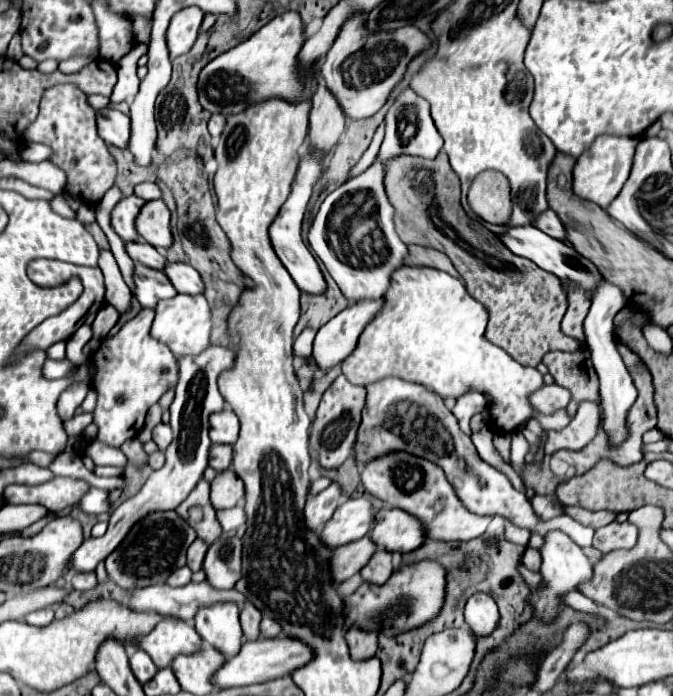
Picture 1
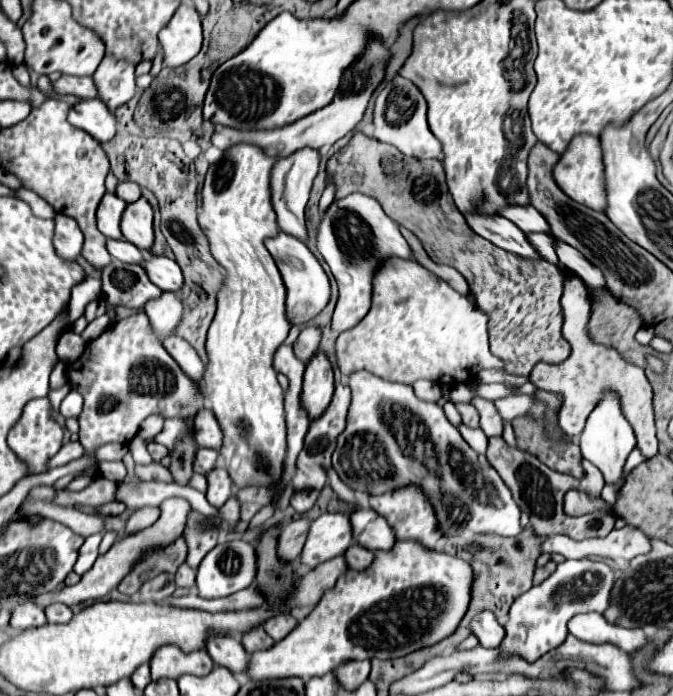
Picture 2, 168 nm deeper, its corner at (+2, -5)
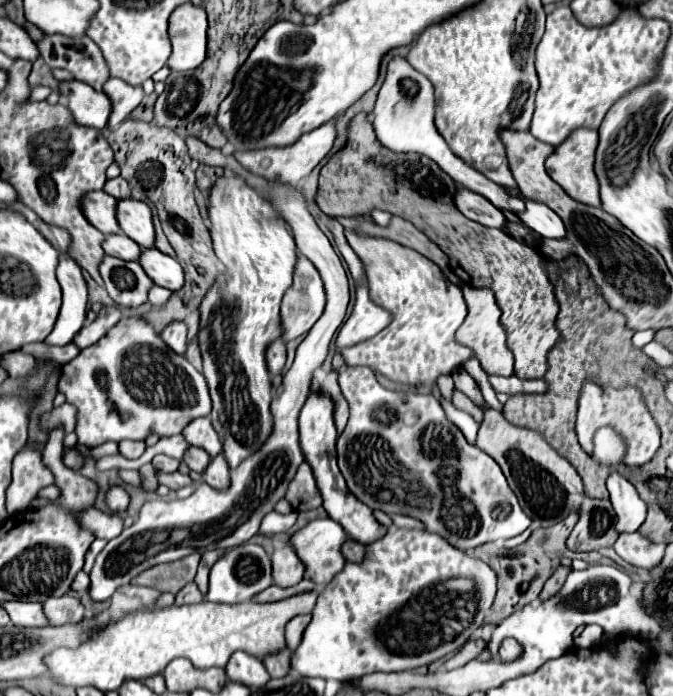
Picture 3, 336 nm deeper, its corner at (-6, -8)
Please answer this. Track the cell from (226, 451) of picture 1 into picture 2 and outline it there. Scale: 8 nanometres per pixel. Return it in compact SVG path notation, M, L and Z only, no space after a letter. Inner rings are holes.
M199 449L197 461L195 461L197 473L207 475L207 473L217 465L217 457L219 457L219 453L217 453L215 449Z

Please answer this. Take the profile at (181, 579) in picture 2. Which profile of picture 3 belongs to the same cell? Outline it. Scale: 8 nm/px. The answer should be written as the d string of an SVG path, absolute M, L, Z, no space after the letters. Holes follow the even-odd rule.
M195 582L187 584L181 592L175 594L175 604L177 606L183 606L183 604L199 604L201 600L203 600L203 594L199 592L199 588L197 588Z

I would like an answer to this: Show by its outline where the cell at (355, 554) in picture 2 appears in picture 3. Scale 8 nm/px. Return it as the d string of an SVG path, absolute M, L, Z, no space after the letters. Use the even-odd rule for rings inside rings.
M345 540L341 546L341 554L347 562L361 562L365 556L365 546L355 540Z

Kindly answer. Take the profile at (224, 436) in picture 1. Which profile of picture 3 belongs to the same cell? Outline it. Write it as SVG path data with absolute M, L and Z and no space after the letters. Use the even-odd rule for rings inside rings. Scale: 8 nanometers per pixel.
M197 418L191 424L185 426L185 430L181 432L181 436L187 440L187 444L191 446L199 446L203 448L209 456L217 456L221 452L221 440L217 436L217 432L211 426L209 418Z

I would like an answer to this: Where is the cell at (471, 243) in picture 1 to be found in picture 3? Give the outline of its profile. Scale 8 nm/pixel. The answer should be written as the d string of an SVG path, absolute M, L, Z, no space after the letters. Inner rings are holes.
M357 114L349 122L349 138L347 144L329 158L329 162L319 172L319 190L315 196L317 206L329 214L329 216L353 216L363 214L373 208L381 208L385 212L391 212L393 216L401 216L403 220L409 220L417 230L421 230L431 242L435 242L449 258L451 258L451 270L469 286L481 286L491 288L495 292L497 304L501 308L501 324L507 332L507 348L515 356L515 376L523 380L541 378L543 372L547 372L547 352L553 344L557 344L559 330L555 326L555 318L559 314L559 304L553 292L553 286L549 284L545 276L545 268L541 264L541 256L537 250L529 248L527 244L515 240L513 236L505 234L497 228L485 228L469 218L465 218L457 206L453 204L453 196L457 186L455 182L441 172L441 168L421 154L401 154L385 148L375 138L373 126L367 120L367 114Z

